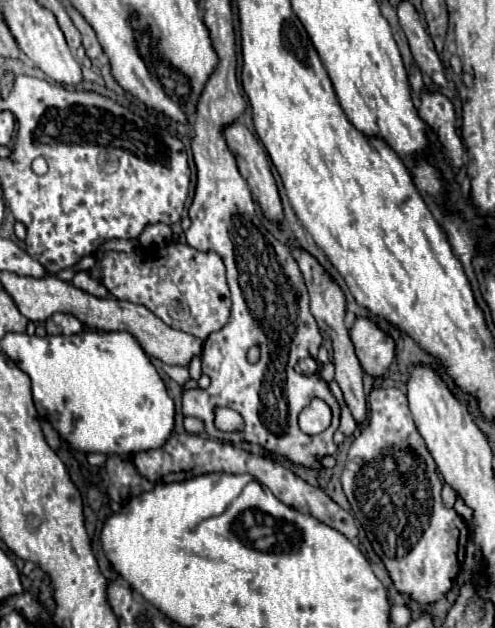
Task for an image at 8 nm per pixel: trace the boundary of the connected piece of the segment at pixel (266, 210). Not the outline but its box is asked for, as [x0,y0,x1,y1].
[225,123,283,221]

